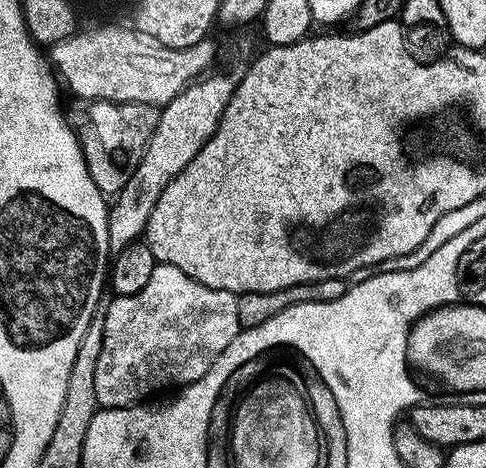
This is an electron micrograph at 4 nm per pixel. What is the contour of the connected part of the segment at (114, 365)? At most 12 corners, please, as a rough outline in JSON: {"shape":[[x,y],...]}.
{"shape":[[160,264],[112,299],[102,409],[205,377],[243,330],[233,292]]}

